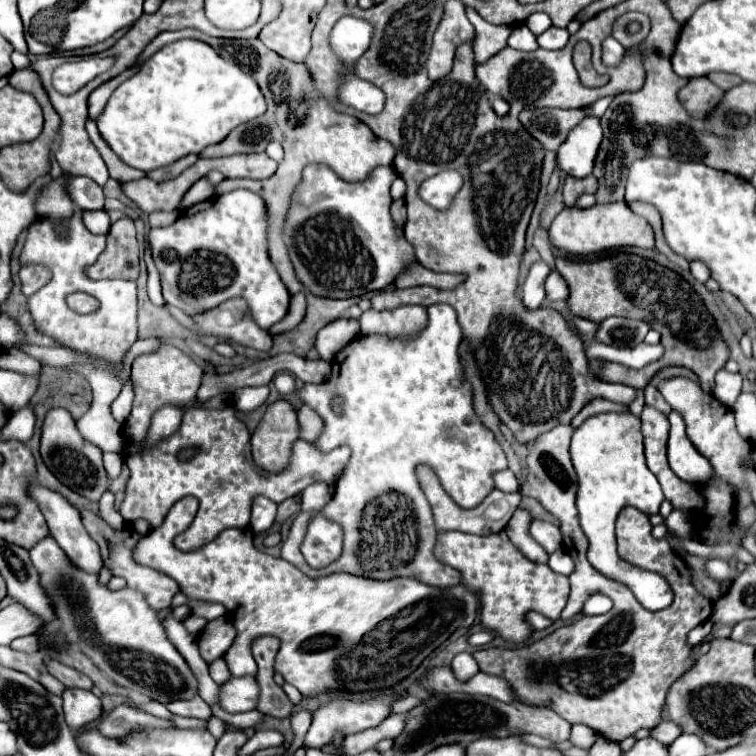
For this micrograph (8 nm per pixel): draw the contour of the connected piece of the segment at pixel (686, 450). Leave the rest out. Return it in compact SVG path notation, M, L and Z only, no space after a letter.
M671 410L669 422L671 422L671 432L669 432L669 442L667 442L669 444L667 456L669 456L671 470L689 484L695 484L695 486L705 484L713 476L711 464L687 440L685 422L677 410Z

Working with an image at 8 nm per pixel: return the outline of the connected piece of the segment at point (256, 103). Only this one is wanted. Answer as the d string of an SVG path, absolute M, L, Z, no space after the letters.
M177 40L153 54L139 72L127 78L107 100L97 118L97 128L109 148L131 168L145 172L169 166L187 154L199 154L203 148L221 142L233 128L255 120L267 110L265 98L247 72L221 58L201 40Z

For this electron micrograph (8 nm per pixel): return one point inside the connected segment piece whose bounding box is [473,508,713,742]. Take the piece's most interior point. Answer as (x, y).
(602, 671)

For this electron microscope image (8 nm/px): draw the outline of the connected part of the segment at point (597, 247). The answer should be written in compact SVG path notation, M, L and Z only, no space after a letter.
M627 202L595 204L591 208L563 208L563 212L551 224L551 242L567 254L593 254L621 246L653 248L653 228L649 222L631 212Z

